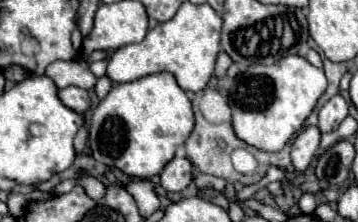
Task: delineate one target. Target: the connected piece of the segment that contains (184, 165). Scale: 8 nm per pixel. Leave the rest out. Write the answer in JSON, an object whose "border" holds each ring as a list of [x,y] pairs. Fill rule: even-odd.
{"border":[[[175,156],[161,172],[161,186],[167,192],[181,192],[193,180],[191,170],[193,166],[185,156]]]}

